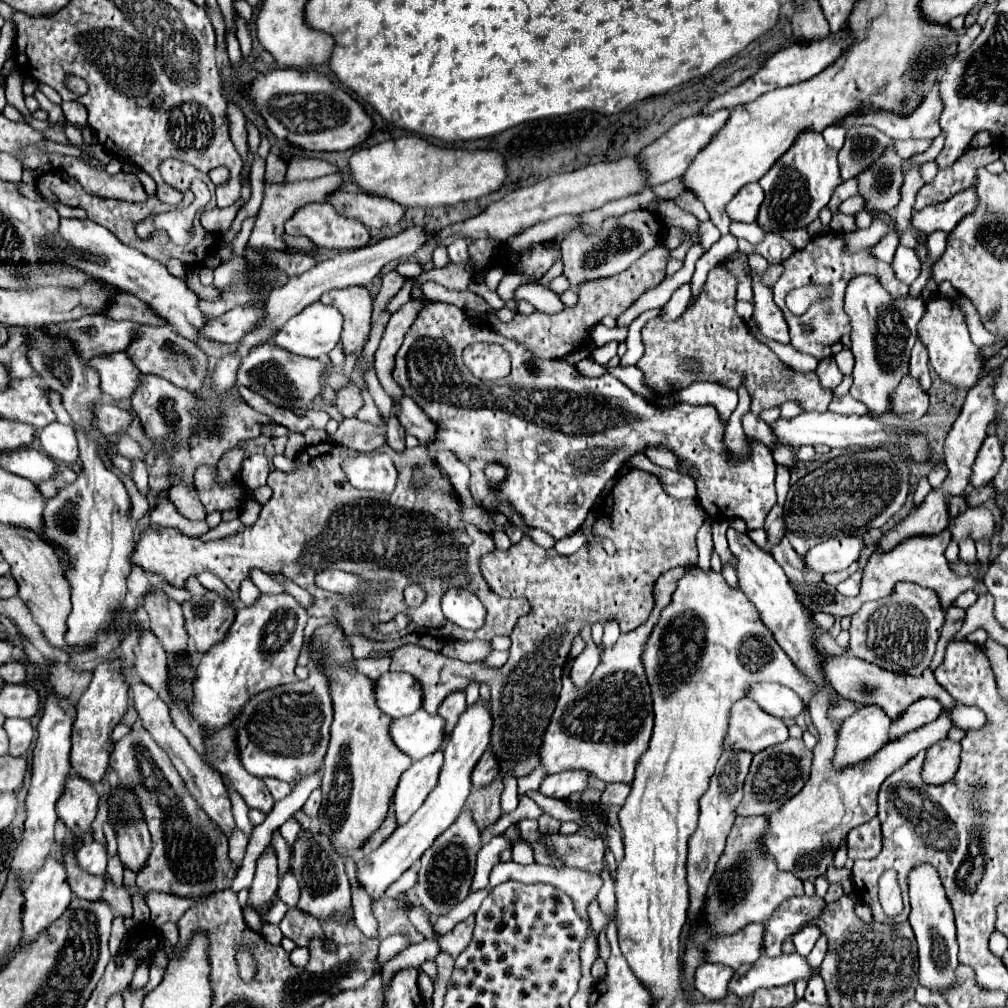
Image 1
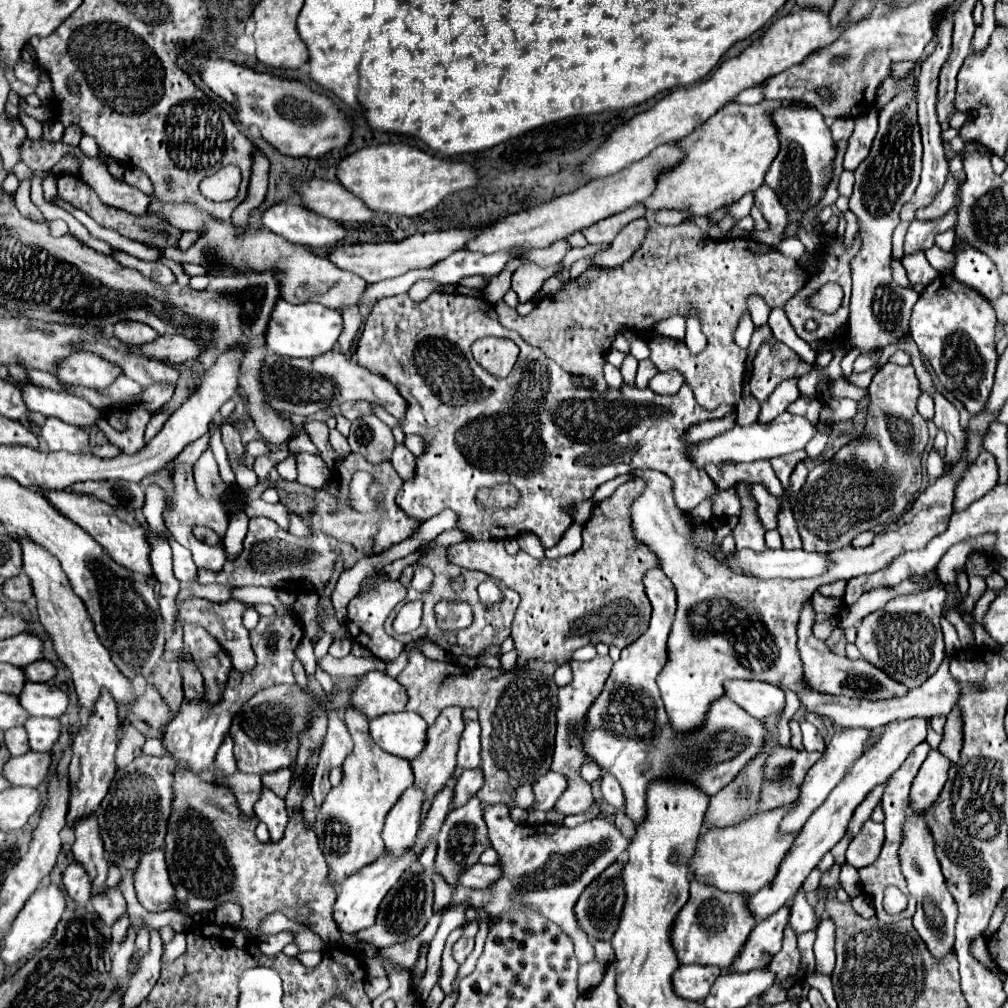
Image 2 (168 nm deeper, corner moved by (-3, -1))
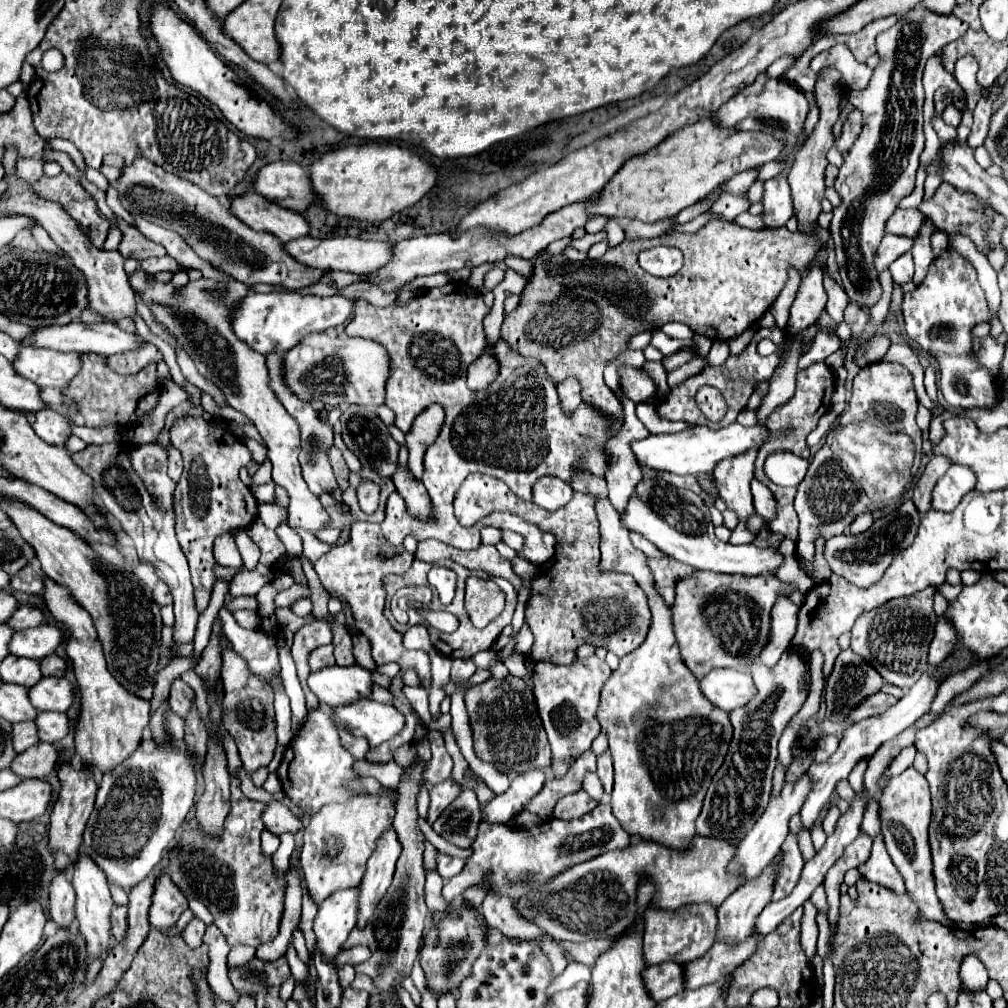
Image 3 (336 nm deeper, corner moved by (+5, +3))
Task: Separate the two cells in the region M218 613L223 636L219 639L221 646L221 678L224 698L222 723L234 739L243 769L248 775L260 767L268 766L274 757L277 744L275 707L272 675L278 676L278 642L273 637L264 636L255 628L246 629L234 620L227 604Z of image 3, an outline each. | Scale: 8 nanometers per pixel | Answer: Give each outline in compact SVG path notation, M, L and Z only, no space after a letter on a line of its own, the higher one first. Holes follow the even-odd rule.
M227 604L219 612L223 636L233 645L234 651L247 661L252 674L268 682L274 681L272 675L276 677L280 672L277 640L264 636L257 628L250 630L238 625Z
M221 636L219 643L222 658L220 680L224 689L222 723L236 743L243 769L250 775L260 767L268 766L278 746L273 686L272 682L252 674L247 661L234 651L226 636Z

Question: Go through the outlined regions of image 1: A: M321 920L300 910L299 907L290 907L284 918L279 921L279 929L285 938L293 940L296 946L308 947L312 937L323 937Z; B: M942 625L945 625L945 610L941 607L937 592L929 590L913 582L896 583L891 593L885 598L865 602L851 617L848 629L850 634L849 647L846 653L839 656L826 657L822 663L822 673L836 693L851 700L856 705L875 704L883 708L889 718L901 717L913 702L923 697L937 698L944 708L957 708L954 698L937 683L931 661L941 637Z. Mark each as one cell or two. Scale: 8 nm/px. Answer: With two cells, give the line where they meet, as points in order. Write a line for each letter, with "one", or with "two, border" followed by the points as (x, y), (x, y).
A: one
B: two, border (847, 652), (885, 669), (911, 675), (918, 675), (930, 667)

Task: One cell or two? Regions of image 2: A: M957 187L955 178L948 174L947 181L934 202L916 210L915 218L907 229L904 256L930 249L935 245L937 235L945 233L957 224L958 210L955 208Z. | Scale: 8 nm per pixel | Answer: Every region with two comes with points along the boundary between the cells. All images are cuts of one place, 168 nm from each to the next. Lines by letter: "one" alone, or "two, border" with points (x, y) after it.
A: two, border (954, 208), (934, 220), (917, 220), (914, 218)

